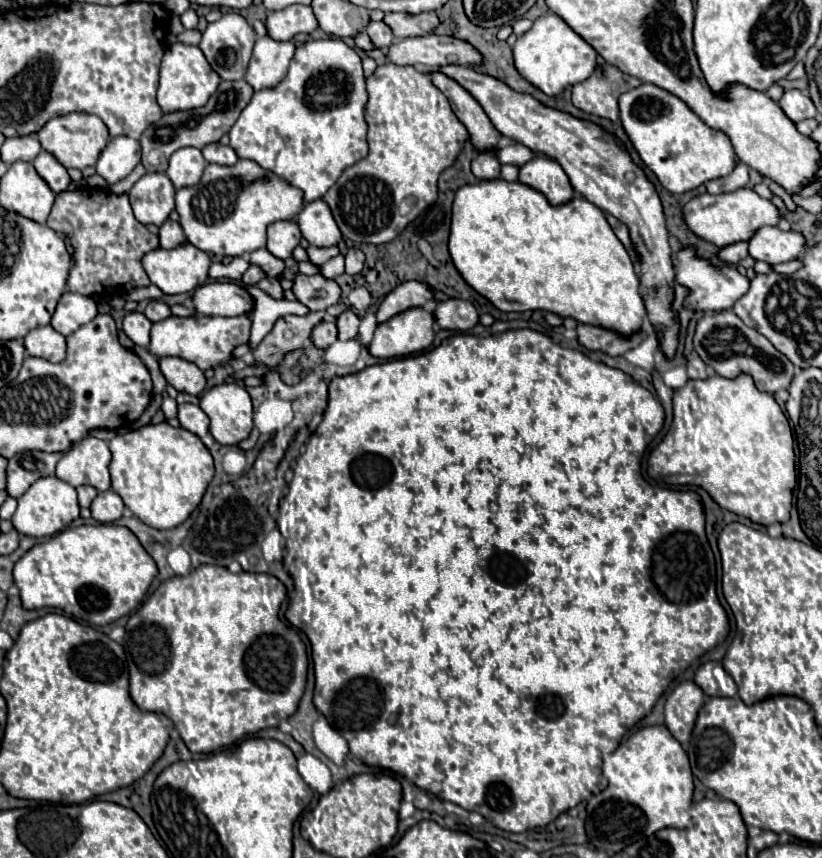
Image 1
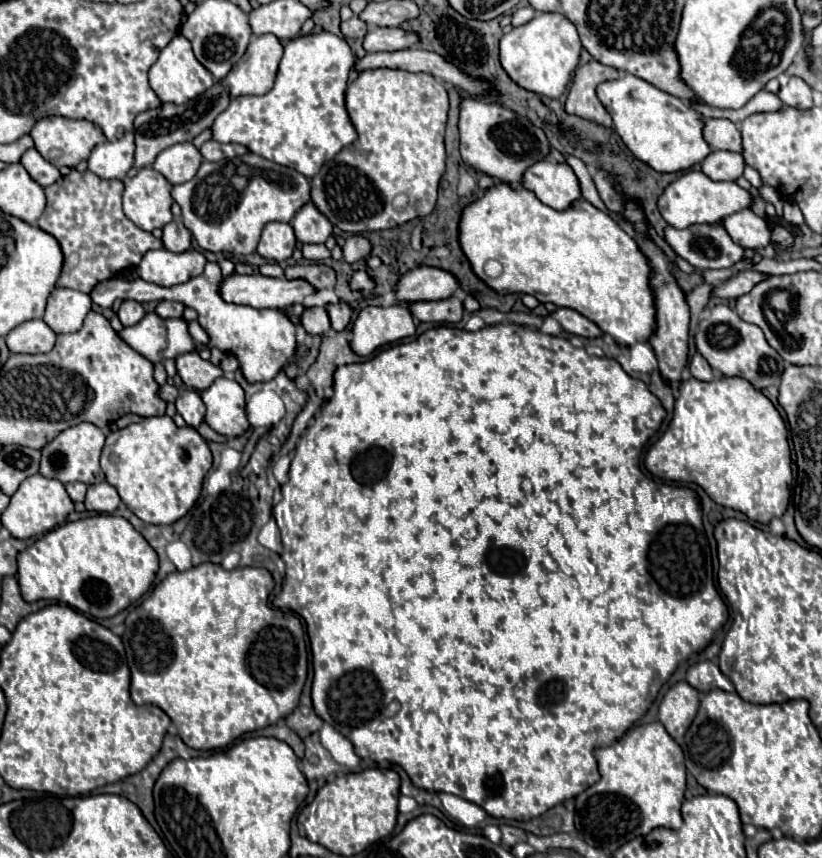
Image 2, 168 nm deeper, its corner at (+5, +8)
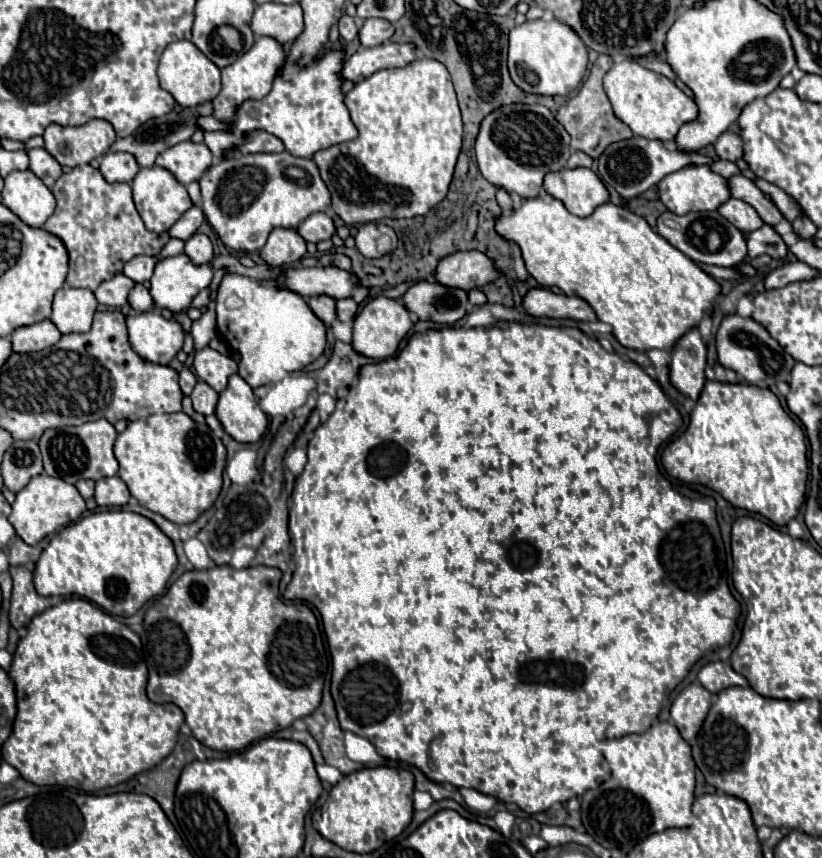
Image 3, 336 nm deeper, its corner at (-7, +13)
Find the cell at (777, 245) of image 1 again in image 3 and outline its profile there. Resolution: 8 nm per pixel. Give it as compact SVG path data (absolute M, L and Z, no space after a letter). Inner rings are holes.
M731 198L727 200L727 204L719 206L717 210L721 216L725 216L735 228L739 228L745 234L751 234L755 230L759 230L763 226L761 216L755 212L755 208L751 208L747 202Z

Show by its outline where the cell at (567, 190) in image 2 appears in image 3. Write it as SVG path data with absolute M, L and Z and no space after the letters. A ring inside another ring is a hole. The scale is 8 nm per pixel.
M563 168L559 172L549 172L543 186L575 216L589 216L599 204L609 200L607 188L589 168Z

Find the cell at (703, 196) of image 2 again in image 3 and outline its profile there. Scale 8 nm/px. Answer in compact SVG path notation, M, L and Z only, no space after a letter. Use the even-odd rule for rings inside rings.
M709 164L681 168L681 170L665 176L659 182L657 188L659 188L661 202L673 214L677 214L677 216L685 216L689 212L709 212L709 210L717 210L721 204L725 204L731 198L731 188L727 184L727 178L715 174Z

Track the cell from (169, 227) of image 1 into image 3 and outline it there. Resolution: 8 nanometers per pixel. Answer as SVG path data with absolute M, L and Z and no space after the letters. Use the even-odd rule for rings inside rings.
M193 234L191 238L185 240L185 254L195 262L195 264L205 264L213 256L213 246L211 240L205 234Z

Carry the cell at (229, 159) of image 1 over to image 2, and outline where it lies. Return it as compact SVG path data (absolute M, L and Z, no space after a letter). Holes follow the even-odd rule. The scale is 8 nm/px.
M209 139L201 145L201 155L205 161L221 161L221 159L233 159L239 155L245 155L249 149L237 143L219 143L215 139Z

